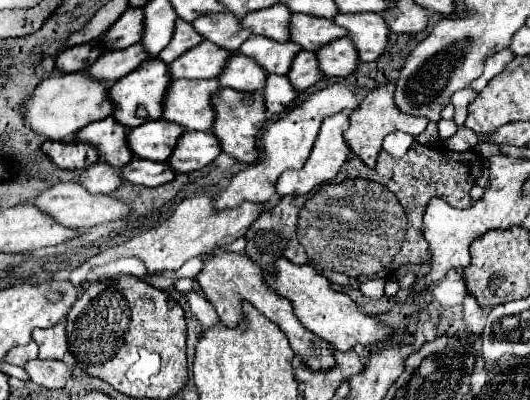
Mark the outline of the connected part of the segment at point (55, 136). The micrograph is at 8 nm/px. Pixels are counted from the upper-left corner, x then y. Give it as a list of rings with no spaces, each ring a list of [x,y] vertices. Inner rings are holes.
[[[72,72],[62,76],[52,76],[42,80],[34,88],[34,92],[24,100],[22,114],[24,122],[48,140],[70,140],[80,128],[88,126],[90,122],[104,120],[112,114],[112,102],[106,98],[108,84],[90,80],[86,72]]]

